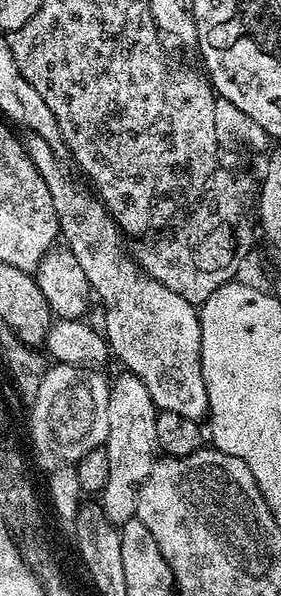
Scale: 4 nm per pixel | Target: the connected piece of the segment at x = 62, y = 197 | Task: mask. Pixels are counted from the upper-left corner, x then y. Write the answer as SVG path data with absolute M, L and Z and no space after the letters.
M29 134L24 139L25 150L31 156L35 168L39 168L39 176L43 176L43 184L47 184L47 192L51 192L51 204L55 204L57 229L64 245L75 252L75 260L83 267L92 293L101 297L105 305L105 326L103 333L114 359L122 362L124 369L130 374L139 376L143 384L147 384L147 392L151 392L151 400L158 411L179 412L179 416L187 416L187 420L200 423L208 415L207 384L203 384L203 368L201 367L201 319L194 303L183 300L183 296L171 292L171 288L163 288L159 280L150 278L132 257L125 255L121 247L123 231L110 216L105 203L84 181L72 182L61 167L62 159L38 134Z

